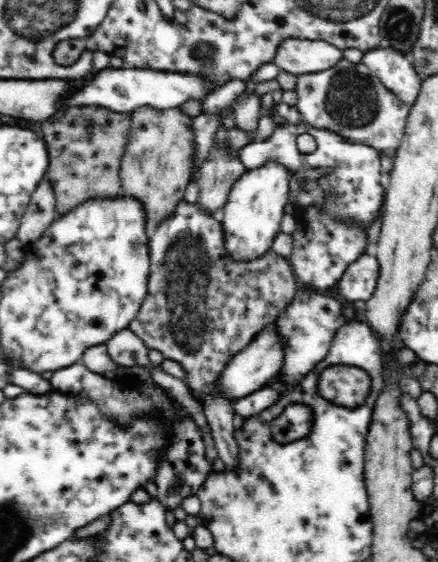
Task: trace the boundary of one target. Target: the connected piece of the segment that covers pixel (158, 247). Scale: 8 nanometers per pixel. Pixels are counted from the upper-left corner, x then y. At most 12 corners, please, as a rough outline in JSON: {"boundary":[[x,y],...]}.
{"boundary":[[181,200],[147,234],[128,329],[181,364],[216,456],[237,470],[233,355],[299,280],[272,248],[227,254],[219,215]]}

